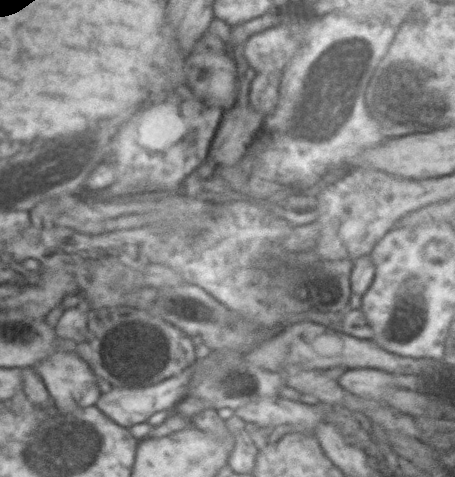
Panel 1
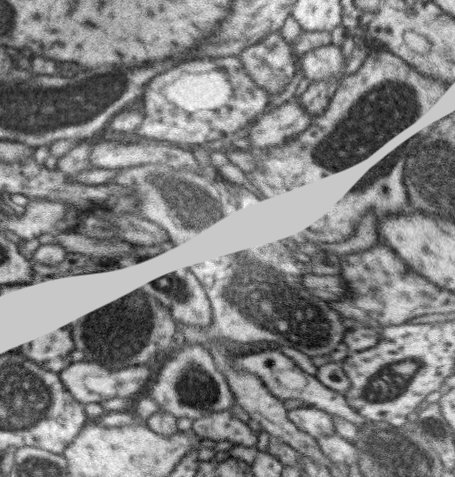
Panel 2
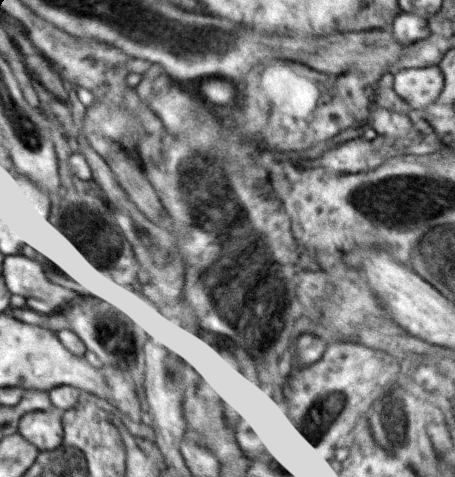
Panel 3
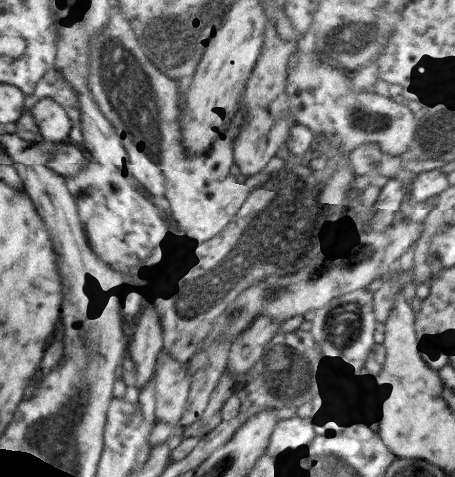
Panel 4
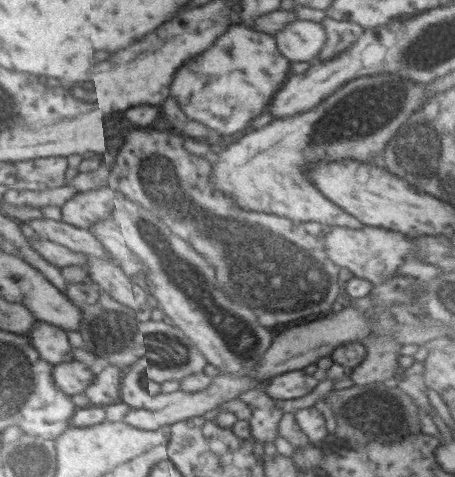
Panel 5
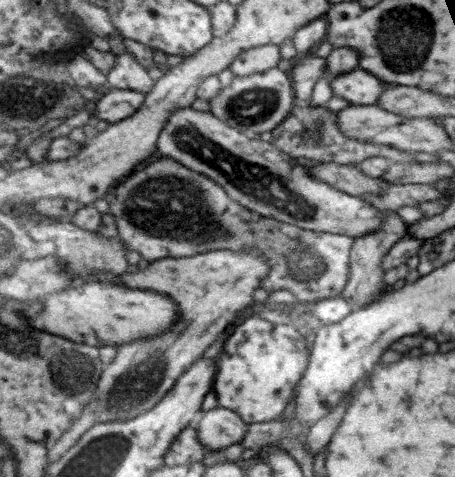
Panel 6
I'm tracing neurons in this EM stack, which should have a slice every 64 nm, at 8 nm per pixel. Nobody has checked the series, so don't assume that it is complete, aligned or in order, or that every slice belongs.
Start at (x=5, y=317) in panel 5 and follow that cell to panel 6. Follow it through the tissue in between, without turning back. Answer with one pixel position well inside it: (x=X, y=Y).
(x=410, y=102)

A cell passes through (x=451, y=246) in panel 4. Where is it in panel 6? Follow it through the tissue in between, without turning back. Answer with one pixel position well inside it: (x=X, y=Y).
(x=128, y=72)

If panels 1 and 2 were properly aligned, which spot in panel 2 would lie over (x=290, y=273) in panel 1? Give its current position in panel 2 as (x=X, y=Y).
(x=278, y=303)

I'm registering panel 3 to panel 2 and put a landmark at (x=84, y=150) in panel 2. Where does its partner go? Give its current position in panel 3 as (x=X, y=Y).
(x=166, y=91)

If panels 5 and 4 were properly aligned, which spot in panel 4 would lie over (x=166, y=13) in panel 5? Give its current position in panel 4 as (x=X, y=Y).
(x=35, y=237)

